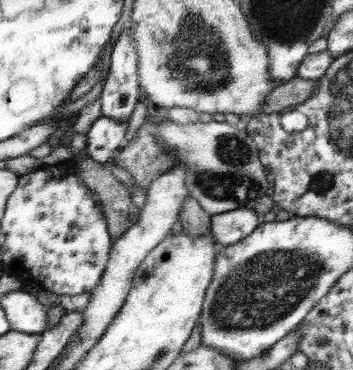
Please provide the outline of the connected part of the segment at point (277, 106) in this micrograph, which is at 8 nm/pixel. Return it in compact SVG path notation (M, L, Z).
M295 76L290 81L281 84L281 86L277 85L270 92L270 95L267 96L262 110L256 112L255 115L259 113L279 113L294 108L296 105L305 102L312 95L316 84L318 84L318 80L309 80Z

